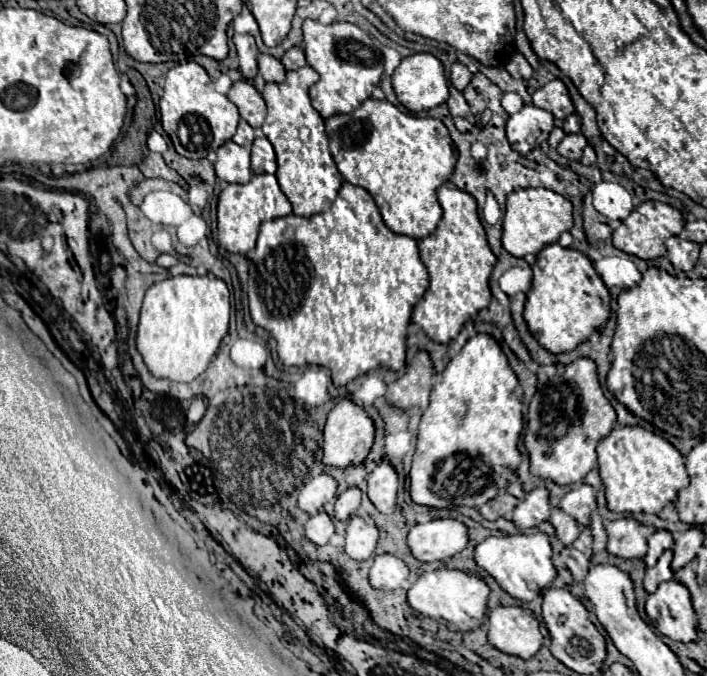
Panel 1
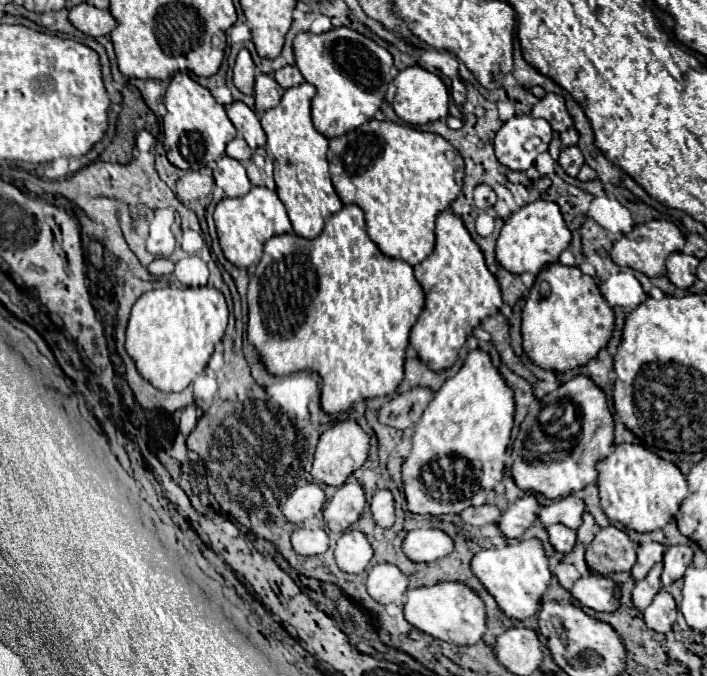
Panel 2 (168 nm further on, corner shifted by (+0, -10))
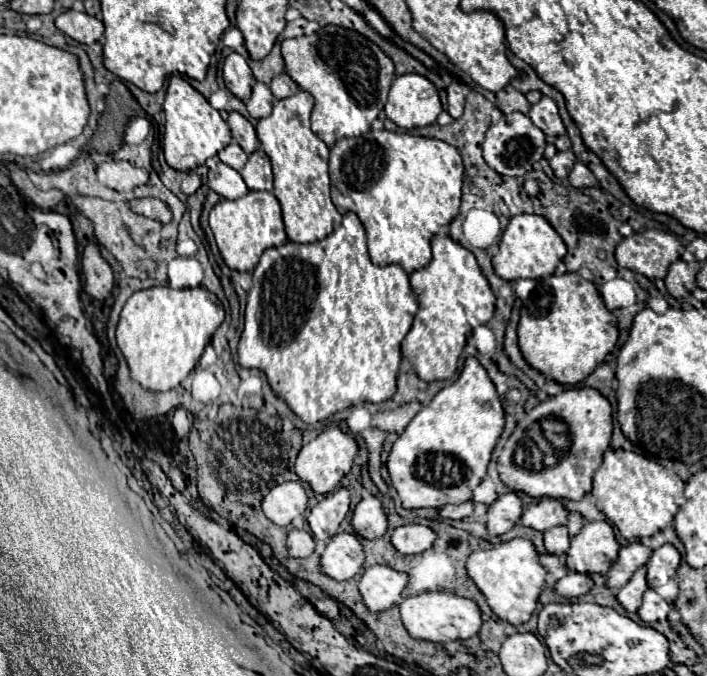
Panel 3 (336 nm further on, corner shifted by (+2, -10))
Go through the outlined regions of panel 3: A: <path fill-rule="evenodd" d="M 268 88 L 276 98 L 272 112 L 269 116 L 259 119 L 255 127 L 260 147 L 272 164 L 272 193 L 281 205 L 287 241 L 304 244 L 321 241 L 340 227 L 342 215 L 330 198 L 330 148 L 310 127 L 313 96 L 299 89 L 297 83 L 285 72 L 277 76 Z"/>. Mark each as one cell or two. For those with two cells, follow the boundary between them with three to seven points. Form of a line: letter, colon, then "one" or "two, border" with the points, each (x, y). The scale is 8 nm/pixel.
A: two, border (300, 89), (288, 97), (276, 99)

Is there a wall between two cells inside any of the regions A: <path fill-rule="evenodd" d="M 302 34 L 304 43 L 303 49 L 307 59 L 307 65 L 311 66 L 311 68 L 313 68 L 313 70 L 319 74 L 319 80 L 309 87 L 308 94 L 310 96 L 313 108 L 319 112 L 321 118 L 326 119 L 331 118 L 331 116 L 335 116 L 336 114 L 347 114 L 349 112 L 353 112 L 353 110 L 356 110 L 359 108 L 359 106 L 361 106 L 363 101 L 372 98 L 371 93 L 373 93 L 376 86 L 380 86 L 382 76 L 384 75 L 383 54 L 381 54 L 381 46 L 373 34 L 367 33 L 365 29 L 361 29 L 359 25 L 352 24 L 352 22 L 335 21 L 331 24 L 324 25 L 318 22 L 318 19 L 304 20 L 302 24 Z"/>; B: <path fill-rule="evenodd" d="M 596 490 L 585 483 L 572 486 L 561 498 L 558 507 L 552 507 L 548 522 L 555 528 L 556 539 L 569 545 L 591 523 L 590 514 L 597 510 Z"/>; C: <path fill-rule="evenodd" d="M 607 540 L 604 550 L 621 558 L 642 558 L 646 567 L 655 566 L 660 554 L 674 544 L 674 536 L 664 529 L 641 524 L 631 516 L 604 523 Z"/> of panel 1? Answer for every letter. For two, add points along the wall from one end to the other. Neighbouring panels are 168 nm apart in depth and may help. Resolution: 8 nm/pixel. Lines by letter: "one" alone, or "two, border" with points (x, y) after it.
A: one
B: two, border (557, 507), (565, 511), (582, 528)
C: two, border (651, 529), (646, 537), (646, 551), (642, 559)

